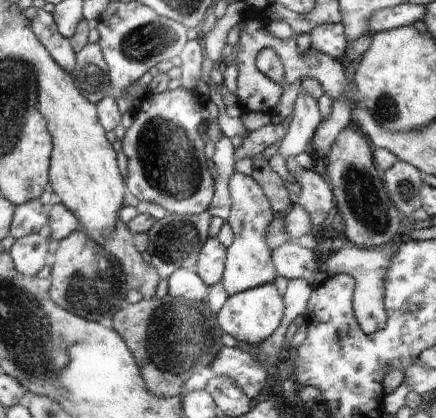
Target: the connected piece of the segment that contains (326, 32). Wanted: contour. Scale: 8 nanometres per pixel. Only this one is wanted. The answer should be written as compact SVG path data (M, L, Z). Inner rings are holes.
M341 22L318 25L309 33L313 49L328 53L330 56L343 61L349 42L345 35L344 25Z

